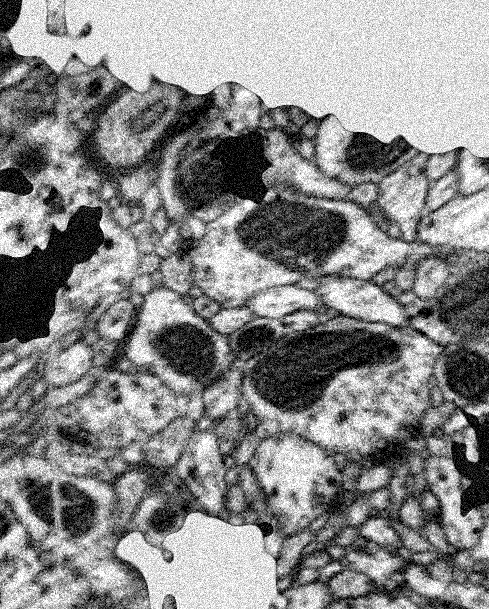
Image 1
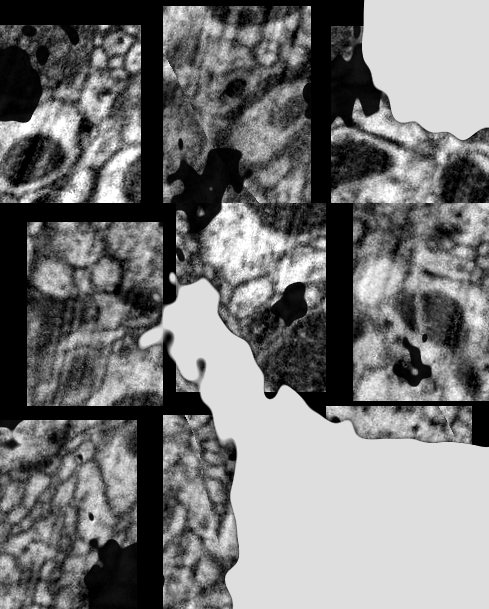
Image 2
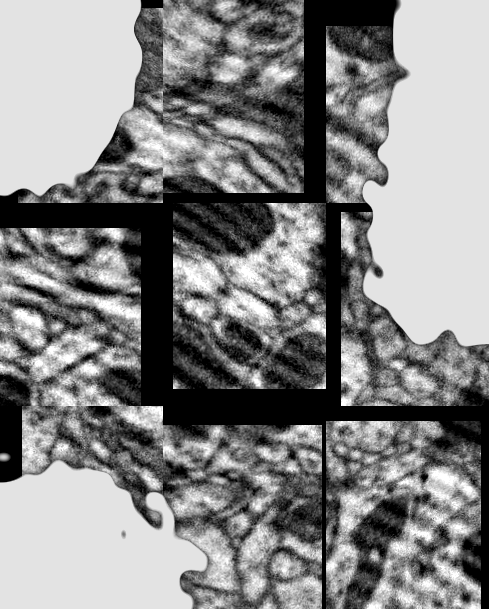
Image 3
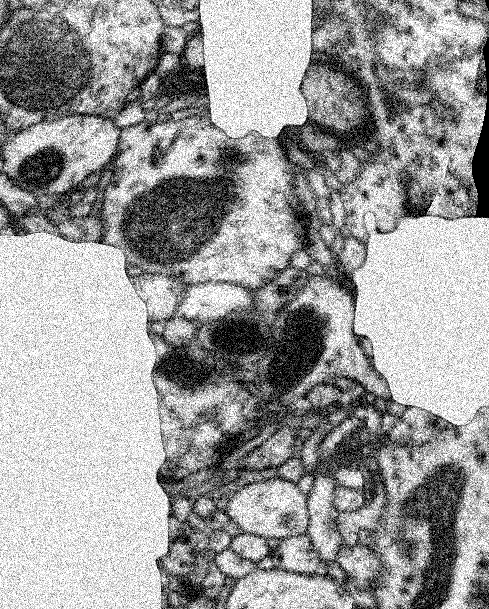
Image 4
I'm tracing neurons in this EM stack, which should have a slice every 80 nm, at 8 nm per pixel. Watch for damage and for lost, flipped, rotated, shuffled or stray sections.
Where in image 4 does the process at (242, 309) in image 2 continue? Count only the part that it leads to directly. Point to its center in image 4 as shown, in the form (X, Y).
(202, 303)

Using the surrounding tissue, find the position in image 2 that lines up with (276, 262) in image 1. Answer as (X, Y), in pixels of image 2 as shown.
(278, 220)

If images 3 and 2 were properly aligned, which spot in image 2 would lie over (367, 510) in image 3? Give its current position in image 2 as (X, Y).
(469, 307)

